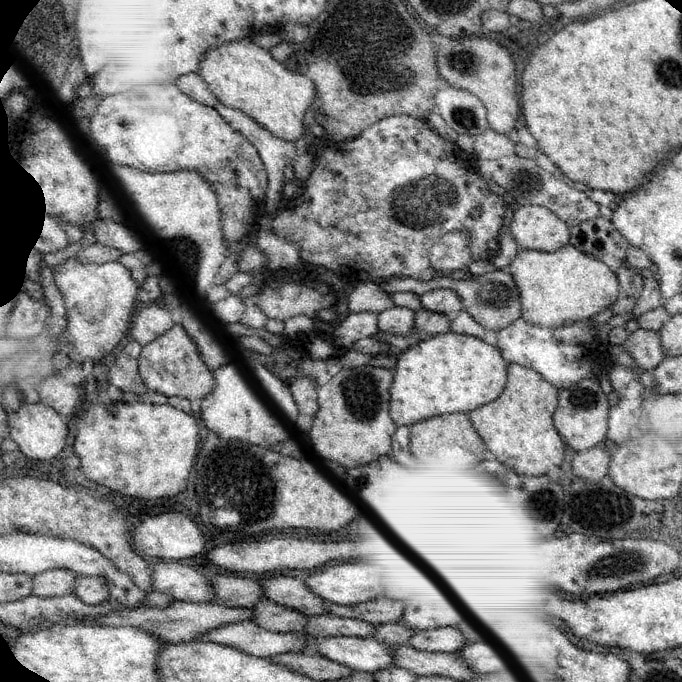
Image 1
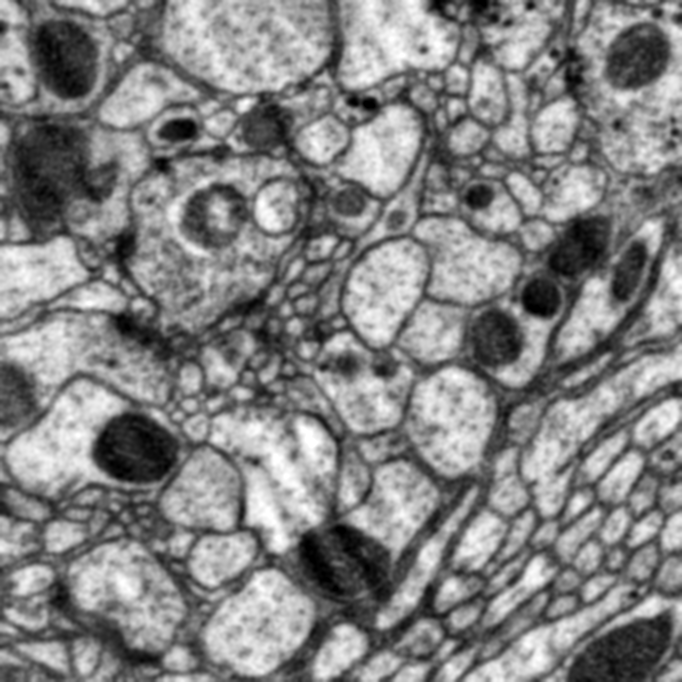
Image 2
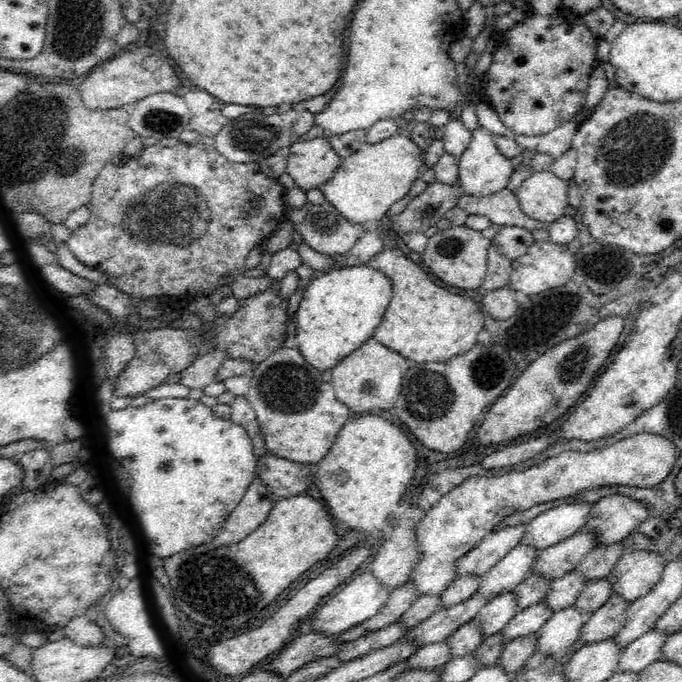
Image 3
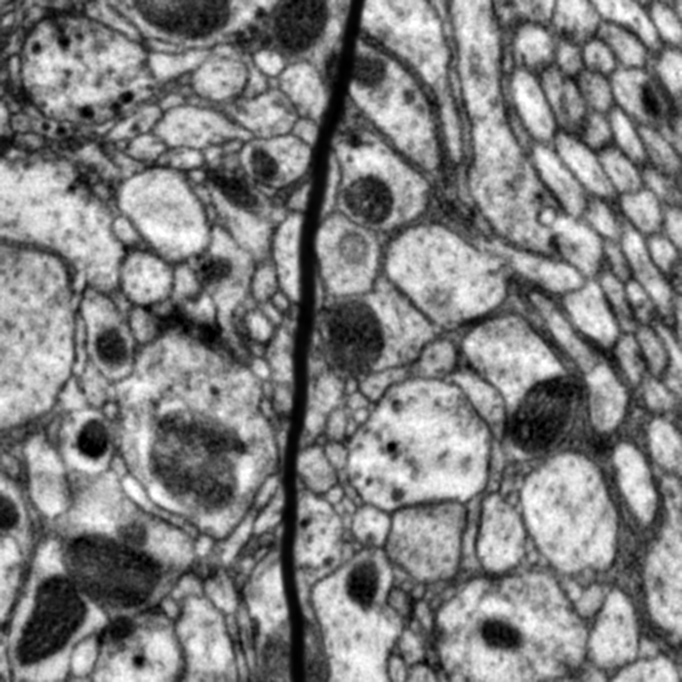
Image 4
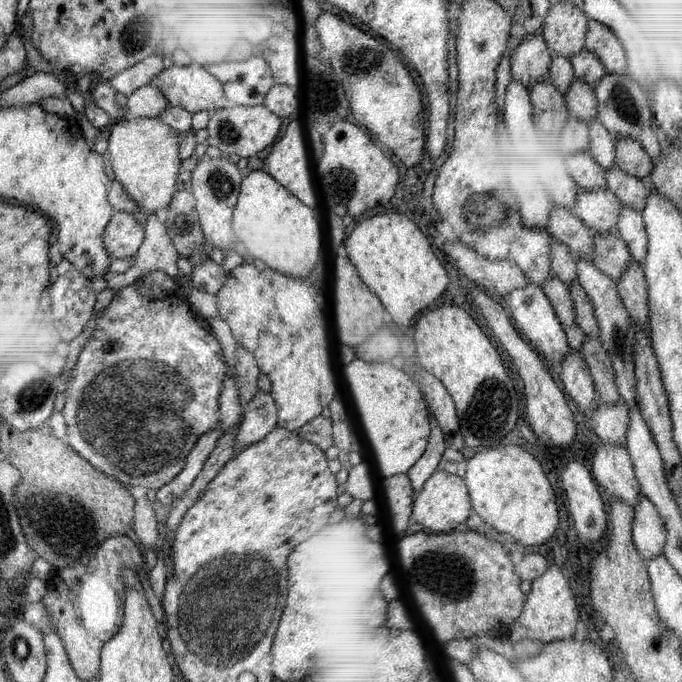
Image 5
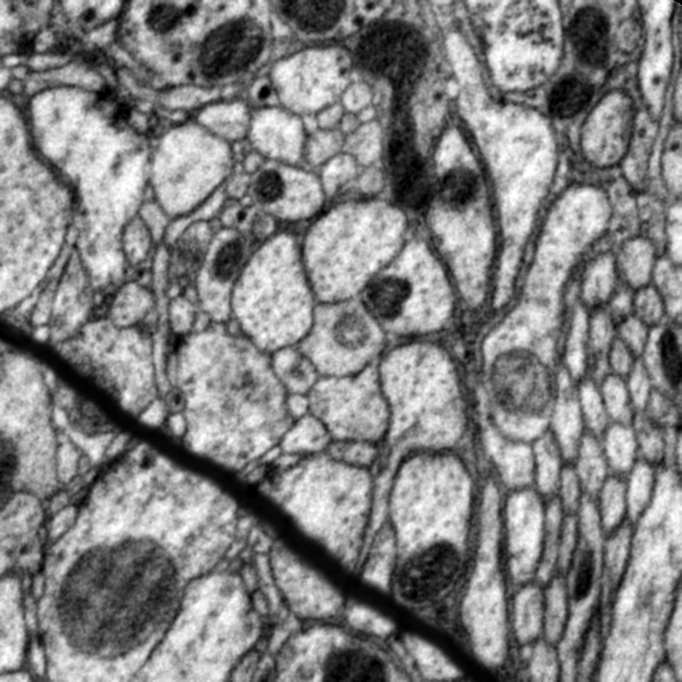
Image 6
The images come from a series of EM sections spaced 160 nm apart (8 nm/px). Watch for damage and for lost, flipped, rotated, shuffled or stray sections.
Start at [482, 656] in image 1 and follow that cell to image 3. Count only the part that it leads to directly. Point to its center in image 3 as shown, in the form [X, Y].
[510, 571]

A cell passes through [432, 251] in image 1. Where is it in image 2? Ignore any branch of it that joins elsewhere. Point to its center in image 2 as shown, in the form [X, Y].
[274, 211]

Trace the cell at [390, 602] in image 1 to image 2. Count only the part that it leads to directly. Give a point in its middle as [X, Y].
[522, 526]

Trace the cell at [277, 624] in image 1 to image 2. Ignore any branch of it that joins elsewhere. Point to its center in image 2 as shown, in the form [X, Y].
[462, 617]

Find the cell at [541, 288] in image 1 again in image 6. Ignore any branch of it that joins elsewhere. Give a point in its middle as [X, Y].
[189, 164]

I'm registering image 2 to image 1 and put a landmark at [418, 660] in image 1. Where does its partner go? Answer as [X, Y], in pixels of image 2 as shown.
[599, 511]

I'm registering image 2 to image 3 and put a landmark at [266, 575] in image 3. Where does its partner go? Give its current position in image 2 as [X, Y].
[379, 543]

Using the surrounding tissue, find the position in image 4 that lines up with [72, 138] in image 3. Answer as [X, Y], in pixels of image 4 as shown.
[108, 522]

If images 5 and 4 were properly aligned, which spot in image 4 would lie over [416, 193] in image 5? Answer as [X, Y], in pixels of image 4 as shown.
[456, 213]

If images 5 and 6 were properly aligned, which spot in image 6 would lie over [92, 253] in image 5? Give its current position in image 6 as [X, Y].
[105, 247]

